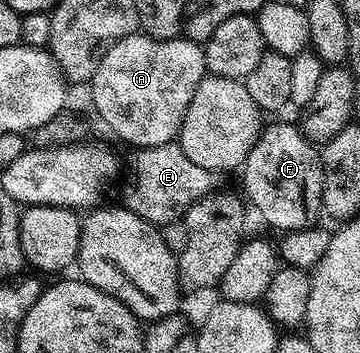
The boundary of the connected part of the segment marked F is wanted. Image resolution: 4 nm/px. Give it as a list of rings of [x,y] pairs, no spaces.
[[[295,122],[292,123],[272,123],[261,130],[259,137],[256,138],[256,144],[254,149],[250,149],[250,153],[246,157],[244,166],[242,168],[242,174],[244,174],[244,191],[248,194],[248,199],[250,202],[256,206],[256,211],[269,223],[272,227],[277,227],[277,232],[287,233],[289,231],[301,231],[307,227],[317,226],[318,220],[316,219],[322,215],[322,205],[323,205],[323,161],[321,159],[321,152],[318,150],[317,144],[311,143],[308,138],[299,129],[299,126]]]

